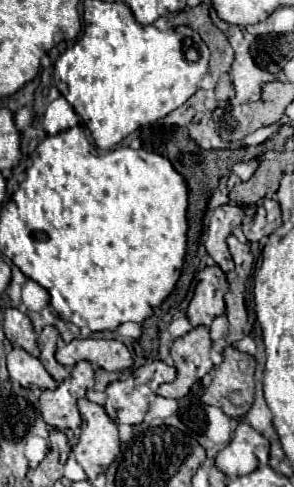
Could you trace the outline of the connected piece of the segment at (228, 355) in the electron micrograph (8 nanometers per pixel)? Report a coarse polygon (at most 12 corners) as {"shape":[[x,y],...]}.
{"shape":[[228,345],[202,401],[228,417],[254,403],[252,355]]}

